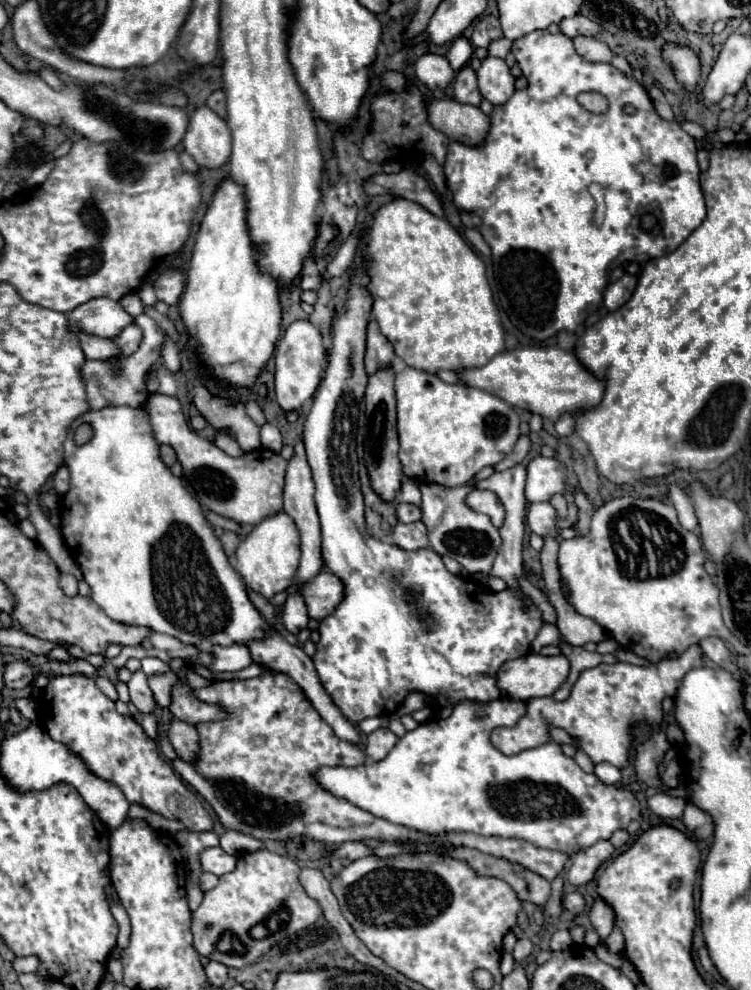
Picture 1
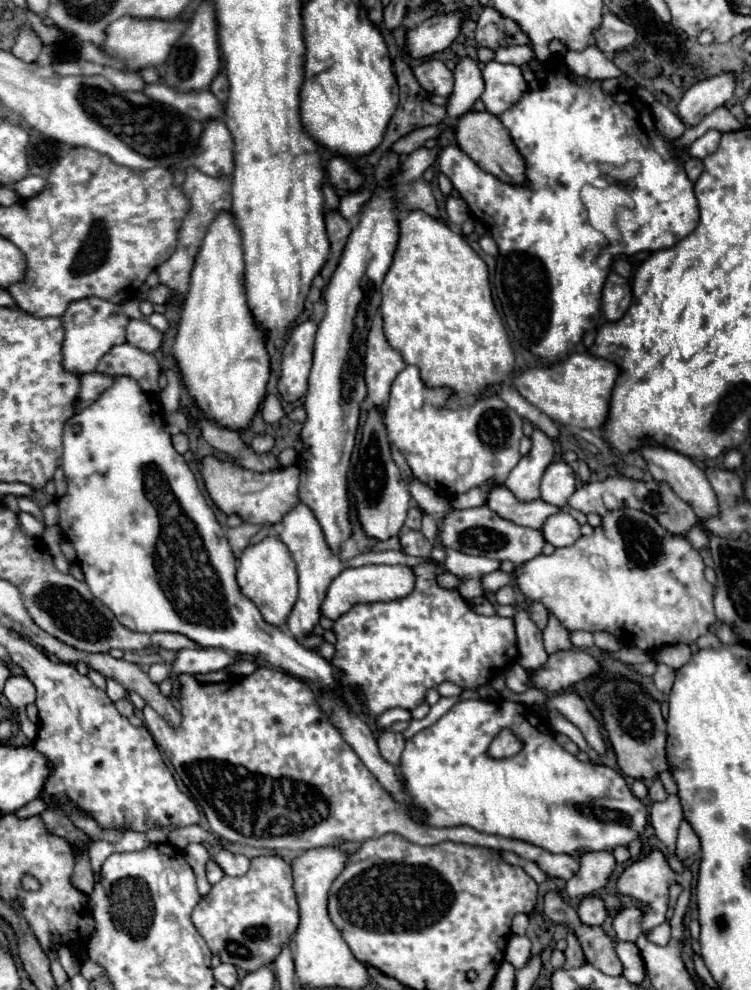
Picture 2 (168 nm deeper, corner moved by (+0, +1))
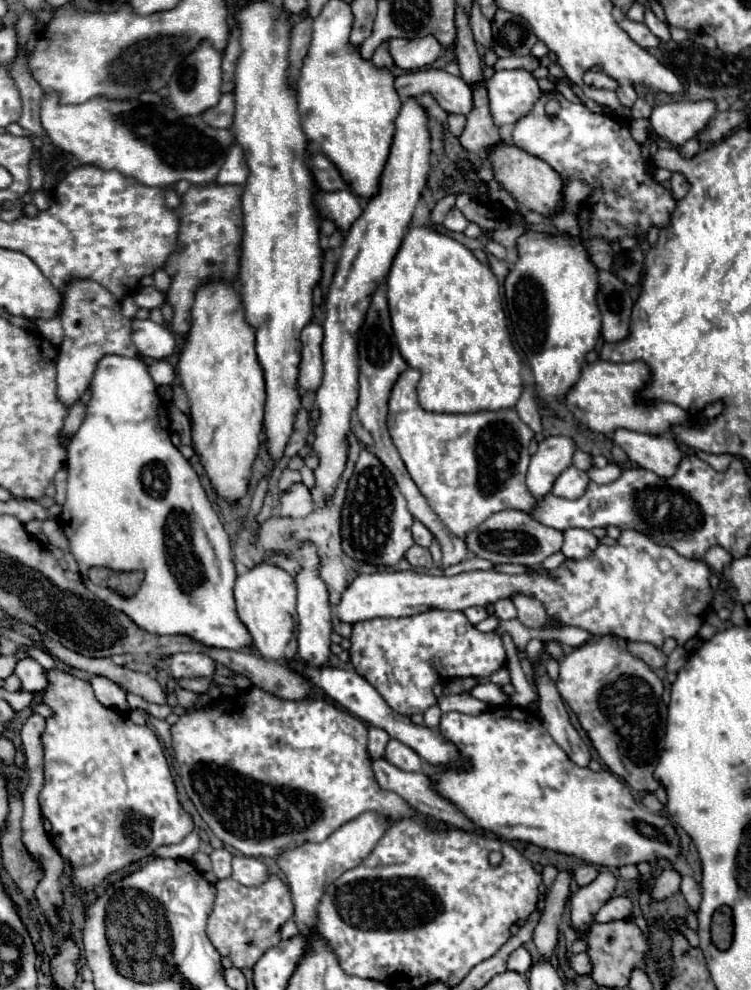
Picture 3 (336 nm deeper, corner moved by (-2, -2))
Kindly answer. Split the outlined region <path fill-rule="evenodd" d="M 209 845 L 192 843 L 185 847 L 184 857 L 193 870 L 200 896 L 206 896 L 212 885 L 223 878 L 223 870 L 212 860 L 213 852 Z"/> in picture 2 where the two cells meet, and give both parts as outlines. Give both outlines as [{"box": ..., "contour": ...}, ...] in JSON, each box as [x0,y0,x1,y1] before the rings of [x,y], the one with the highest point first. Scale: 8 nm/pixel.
[{"box":[183,843,213,896],"contour":[[[192,843],[183,850],[185,860],[193,870],[200,896],[206,896],[212,888],[206,877],[206,864],[212,859],[213,852],[207,849],[211,849],[209,845]]]},{"box":[206,860,224,884],"contour":[[[208,860],[208,863],[206,864],[206,877],[209,884],[218,884],[218,882],[223,878],[223,875],[224,873],[223,870],[221,870],[221,867],[215,863],[214,860]]]}]

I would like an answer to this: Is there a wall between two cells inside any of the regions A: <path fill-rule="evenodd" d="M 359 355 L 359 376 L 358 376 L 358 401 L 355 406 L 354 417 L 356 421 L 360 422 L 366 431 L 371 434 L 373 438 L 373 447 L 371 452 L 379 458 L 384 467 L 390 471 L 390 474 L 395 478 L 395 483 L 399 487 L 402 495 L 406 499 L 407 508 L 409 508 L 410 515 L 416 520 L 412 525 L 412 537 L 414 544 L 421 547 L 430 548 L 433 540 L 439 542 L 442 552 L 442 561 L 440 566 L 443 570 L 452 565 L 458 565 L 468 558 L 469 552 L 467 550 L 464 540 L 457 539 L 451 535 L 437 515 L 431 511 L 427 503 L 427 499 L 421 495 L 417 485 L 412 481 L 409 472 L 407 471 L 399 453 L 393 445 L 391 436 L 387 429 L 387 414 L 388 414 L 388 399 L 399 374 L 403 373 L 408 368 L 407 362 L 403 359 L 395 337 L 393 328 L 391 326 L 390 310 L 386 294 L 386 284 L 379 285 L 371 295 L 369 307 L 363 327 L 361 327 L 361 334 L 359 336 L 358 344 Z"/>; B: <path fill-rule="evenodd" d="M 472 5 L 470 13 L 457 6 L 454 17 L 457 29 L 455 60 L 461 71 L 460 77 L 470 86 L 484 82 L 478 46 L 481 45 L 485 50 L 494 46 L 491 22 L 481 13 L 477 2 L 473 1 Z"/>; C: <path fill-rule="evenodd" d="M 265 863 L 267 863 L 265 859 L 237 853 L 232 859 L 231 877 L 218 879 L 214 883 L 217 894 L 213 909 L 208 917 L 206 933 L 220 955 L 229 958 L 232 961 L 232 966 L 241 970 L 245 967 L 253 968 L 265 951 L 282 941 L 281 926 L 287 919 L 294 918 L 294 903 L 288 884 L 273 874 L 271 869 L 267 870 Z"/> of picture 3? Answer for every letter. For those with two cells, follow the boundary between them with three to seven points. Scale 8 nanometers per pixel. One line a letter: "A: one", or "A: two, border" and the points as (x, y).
A: two, border (416, 520), (433, 535), (434, 539)
B: two, border (470, 13), (469, 26), (474, 41), (478, 45)
C: two, border (271, 871), (268, 874), (268, 878), (257, 886), (244, 886), (230, 877)

